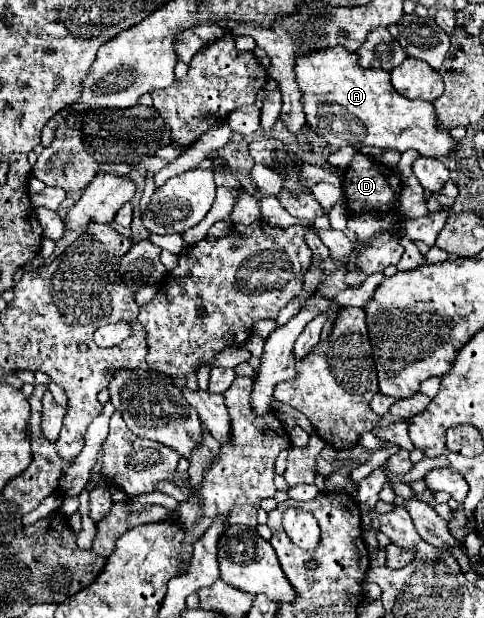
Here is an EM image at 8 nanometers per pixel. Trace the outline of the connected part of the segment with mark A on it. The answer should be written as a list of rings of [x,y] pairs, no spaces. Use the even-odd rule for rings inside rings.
[[[344,46],[298,54],[294,72],[296,72],[298,88],[302,92],[302,106],[306,112],[306,122],[332,148],[352,146],[354,150],[360,150],[364,146],[378,146],[378,148],[394,148],[400,152],[414,148],[422,156],[440,158],[440,156],[448,156],[458,146],[456,140],[452,140],[446,130],[444,132],[436,130],[436,112],[430,102],[404,98],[390,84],[390,72],[386,70],[376,72],[372,68],[362,68],[358,64],[358,54],[348,52]]]

